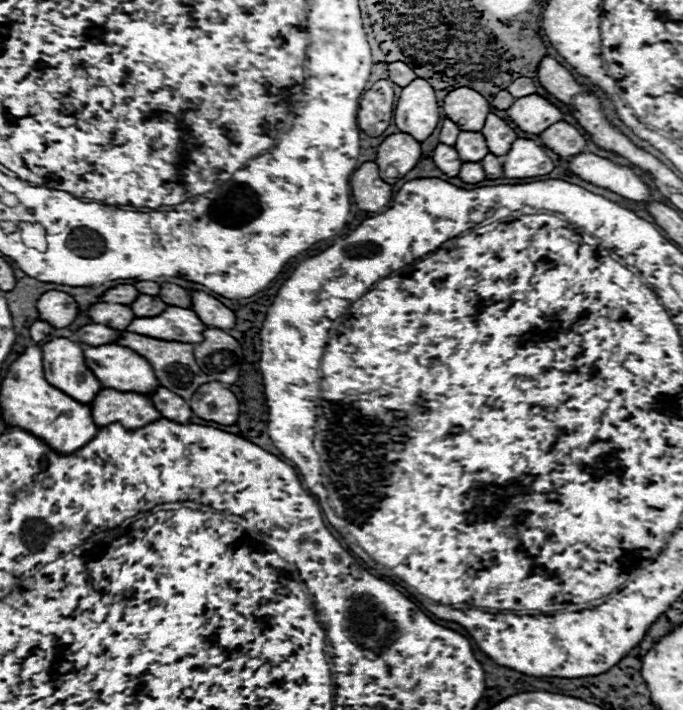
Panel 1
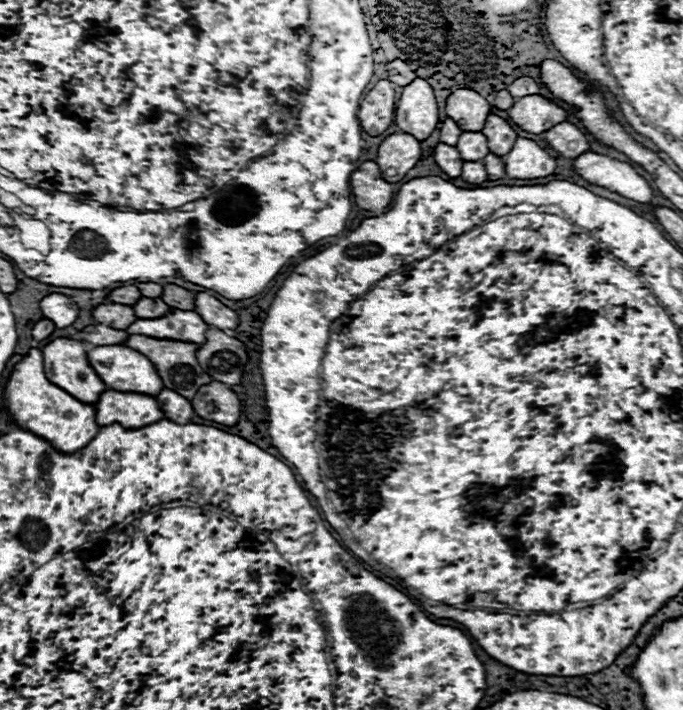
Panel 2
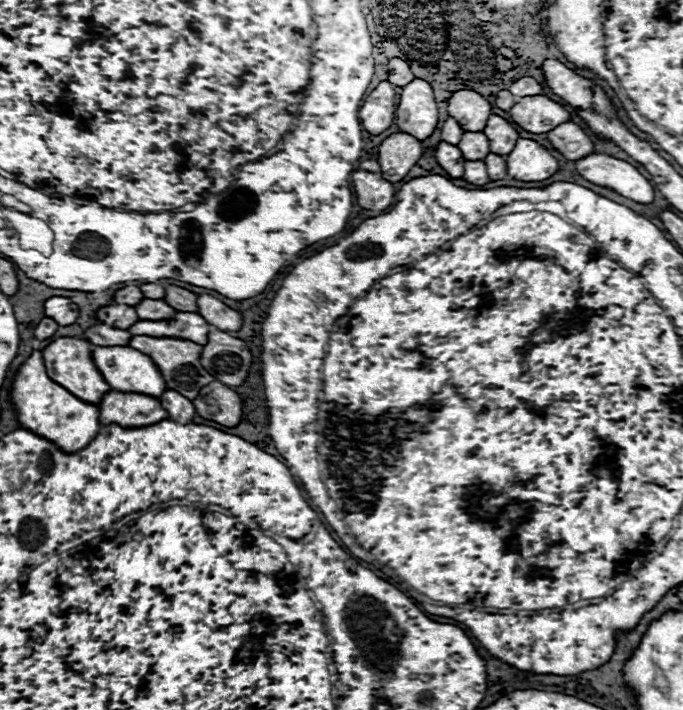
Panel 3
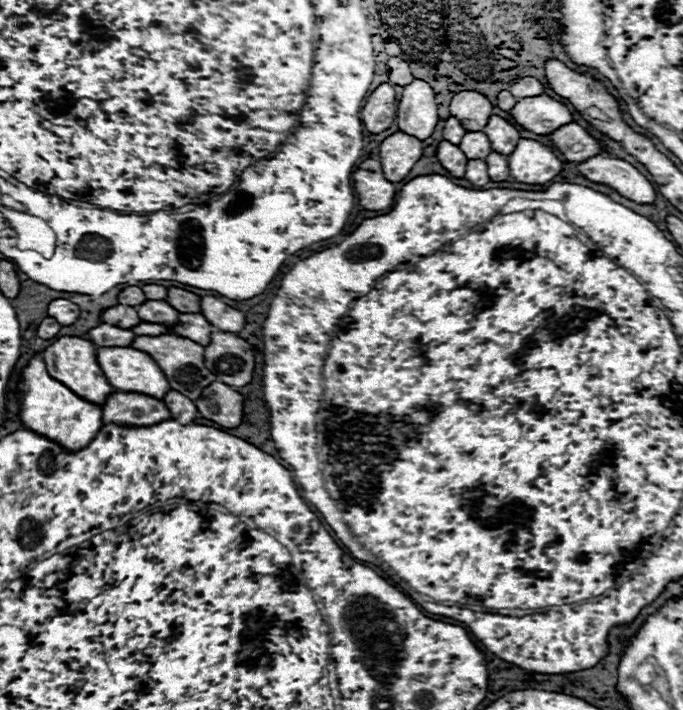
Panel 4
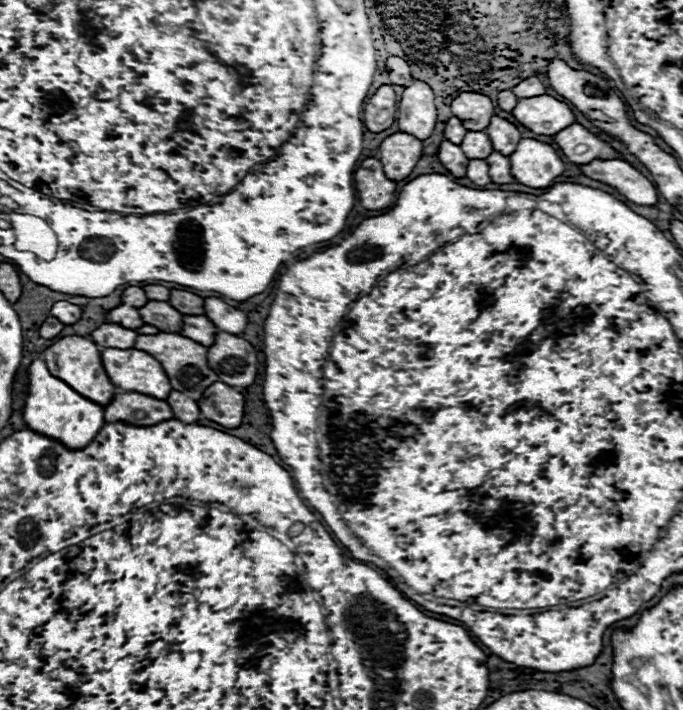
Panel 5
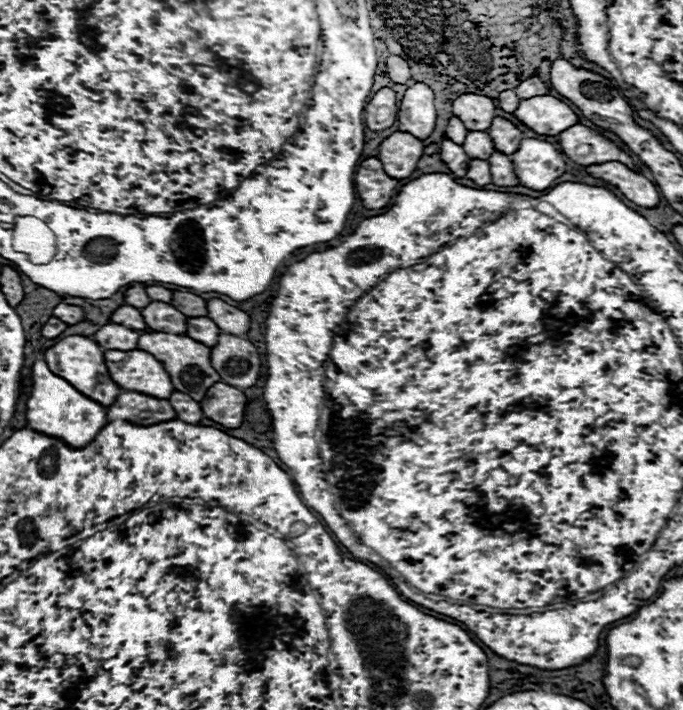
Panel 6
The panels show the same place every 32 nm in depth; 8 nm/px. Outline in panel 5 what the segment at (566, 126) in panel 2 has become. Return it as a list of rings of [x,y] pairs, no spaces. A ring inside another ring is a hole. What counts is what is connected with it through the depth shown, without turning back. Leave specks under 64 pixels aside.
[[[572,124],[554,136],[560,150],[574,164],[590,164],[592,160],[624,160],[608,142],[586,130],[582,124]]]

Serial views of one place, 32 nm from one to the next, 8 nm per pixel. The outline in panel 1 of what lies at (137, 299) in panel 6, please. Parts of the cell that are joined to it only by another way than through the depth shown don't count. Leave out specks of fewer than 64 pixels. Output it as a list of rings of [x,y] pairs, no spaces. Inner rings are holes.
[[[122,284],[122,286],[106,290],[106,294],[102,296],[102,300],[106,300],[106,302],[118,302],[118,304],[132,304],[138,296],[140,296],[140,292],[136,290],[136,286]]]

